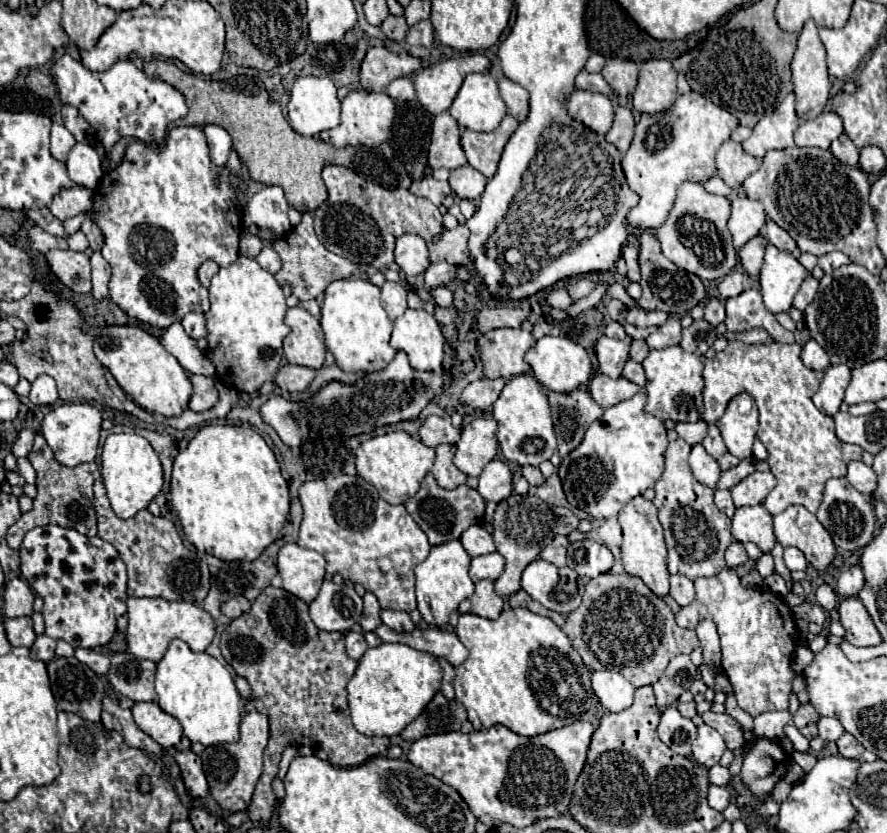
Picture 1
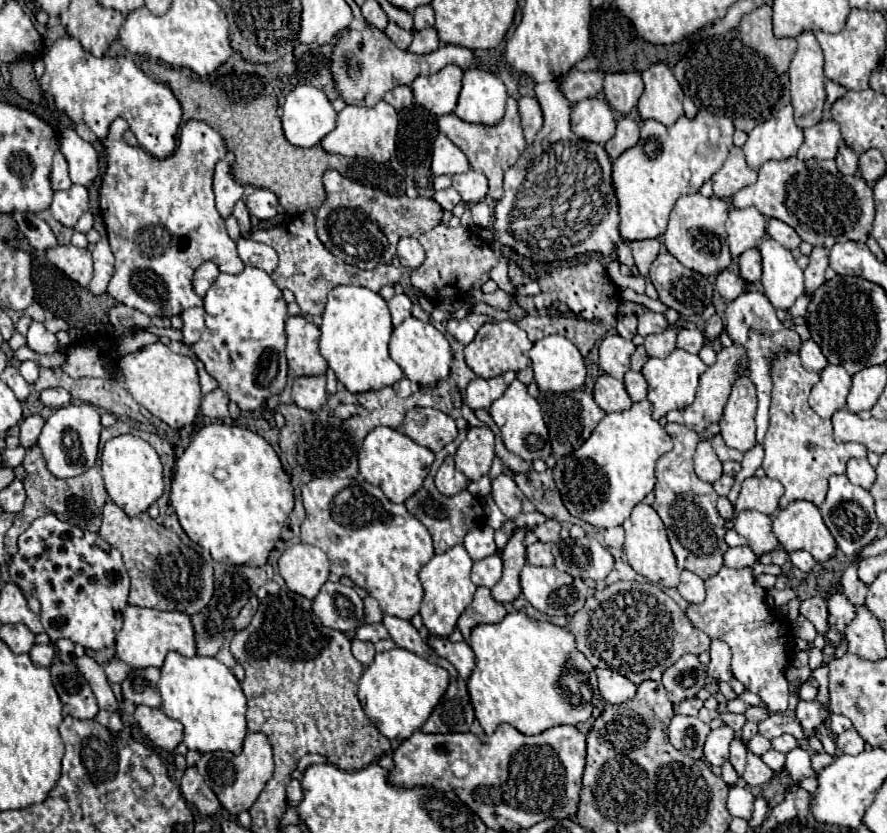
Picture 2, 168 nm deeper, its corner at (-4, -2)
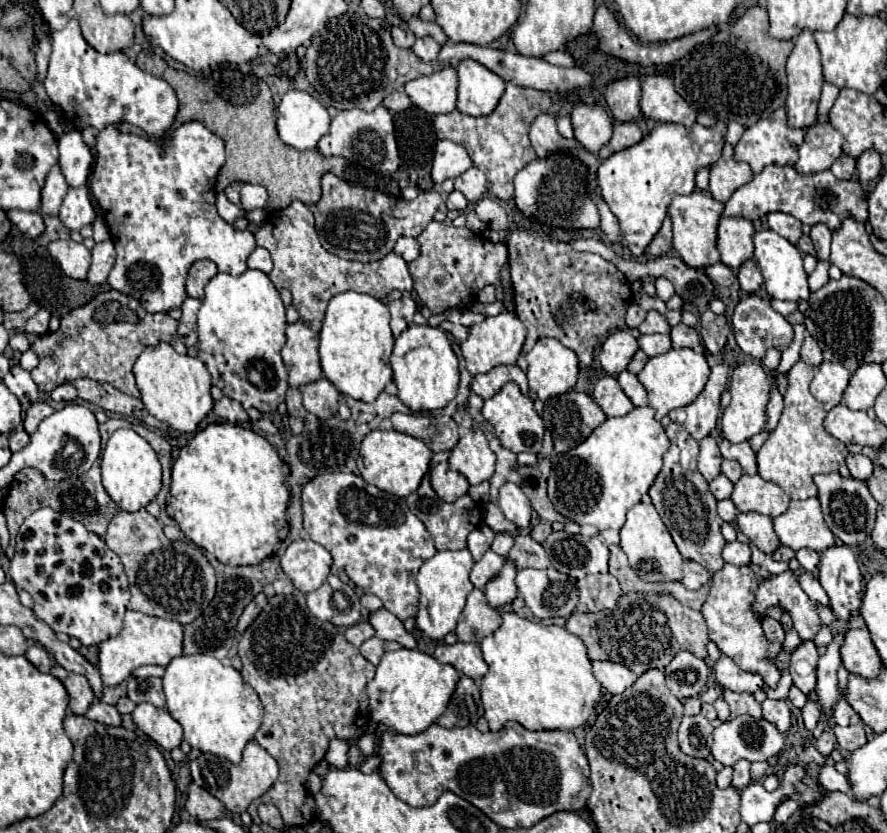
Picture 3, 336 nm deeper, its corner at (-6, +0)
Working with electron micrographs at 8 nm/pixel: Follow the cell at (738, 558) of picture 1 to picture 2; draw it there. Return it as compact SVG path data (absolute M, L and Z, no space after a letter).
M733 547L725 553L725 565L733 569L751 567L757 561L757 555L749 547Z

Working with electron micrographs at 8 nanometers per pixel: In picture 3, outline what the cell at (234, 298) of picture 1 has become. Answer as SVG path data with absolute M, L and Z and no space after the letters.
M247 269L243 275L229 275L229 273L217 273L205 287L205 295L201 299L201 309L197 313L197 323L199 323L199 341L197 341L197 349L199 349L199 359L205 363L207 371L211 373L213 377L213 385L217 385L223 395L239 401L245 409L249 407L255 407L257 411L261 413L269 413L269 411L275 411L279 403L285 401L285 391L287 391L287 371L283 367L283 361L281 361L281 347L285 345L285 327L287 327L287 321L285 321L285 307L283 307L283 301L279 297L279 291L275 289L275 285L271 283L271 279L265 275L265 273L259 273L259 271L253 271L253 269Z

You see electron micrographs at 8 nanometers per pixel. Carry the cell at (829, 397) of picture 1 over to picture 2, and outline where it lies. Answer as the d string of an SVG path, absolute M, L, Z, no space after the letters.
M827 365L821 371L819 383L811 389L809 405L819 417L831 419L835 411L845 407L849 389L851 389L851 375L845 371L845 367Z

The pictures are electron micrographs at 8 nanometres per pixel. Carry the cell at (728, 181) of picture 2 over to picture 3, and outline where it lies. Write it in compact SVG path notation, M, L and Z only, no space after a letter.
M723 145L719 161L709 167L709 193L715 201L725 203L741 185L749 183L753 177L747 163L733 159L733 145Z

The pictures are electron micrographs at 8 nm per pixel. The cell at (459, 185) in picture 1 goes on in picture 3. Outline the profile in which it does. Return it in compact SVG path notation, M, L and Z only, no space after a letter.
M471 167L467 169L463 175L459 175L455 179L455 189L461 191L469 201L479 201L485 197L487 193L487 179L485 179L485 173L477 167Z

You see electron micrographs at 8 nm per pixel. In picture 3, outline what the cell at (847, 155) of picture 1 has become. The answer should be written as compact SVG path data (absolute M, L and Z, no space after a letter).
M841 155L833 165L831 165L831 173L837 177L837 179L851 179L855 175L855 159L849 157L849 155Z

